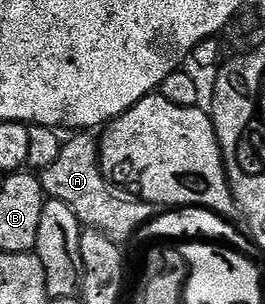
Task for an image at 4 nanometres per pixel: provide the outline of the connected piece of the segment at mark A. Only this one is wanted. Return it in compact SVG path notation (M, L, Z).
M74 134L71 140L67 139L60 150L60 158L52 162L40 173L42 189L47 197L59 200L72 210L82 226L94 228L103 232L108 238L119 242L126 242L130 235L137 233L145 224L154 218L150 207L141 198L121 200L114 196L115 189L111 187L105 176L102 175L100 163L100 144L90 134Z

